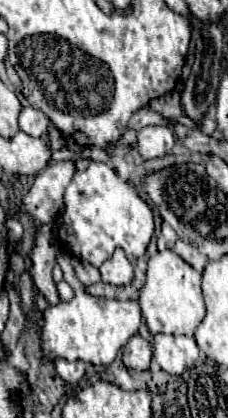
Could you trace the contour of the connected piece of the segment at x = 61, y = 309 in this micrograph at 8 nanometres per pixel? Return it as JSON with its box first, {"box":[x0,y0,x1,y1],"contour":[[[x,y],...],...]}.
{"box":[42,253,142,365],"contour":[[[62,253],[56,255],[56,263],[64,271],[64,281],[74,289],[72,301],[60,301],[54,307],[48,307],[48,311],[42,317],[42,351],[48,351],[50,359],[62,357],[66,361],[78,359],[92,365],[110,365],[118,355],[120,349],[128,343],[130,337],[134,337],[142,325],[140,305],[136,301],[120,301],[120,299],[104,299],[104,297],[92,297],[82,289],[82,283],[78,281],[74,267],[70,259]]]}

